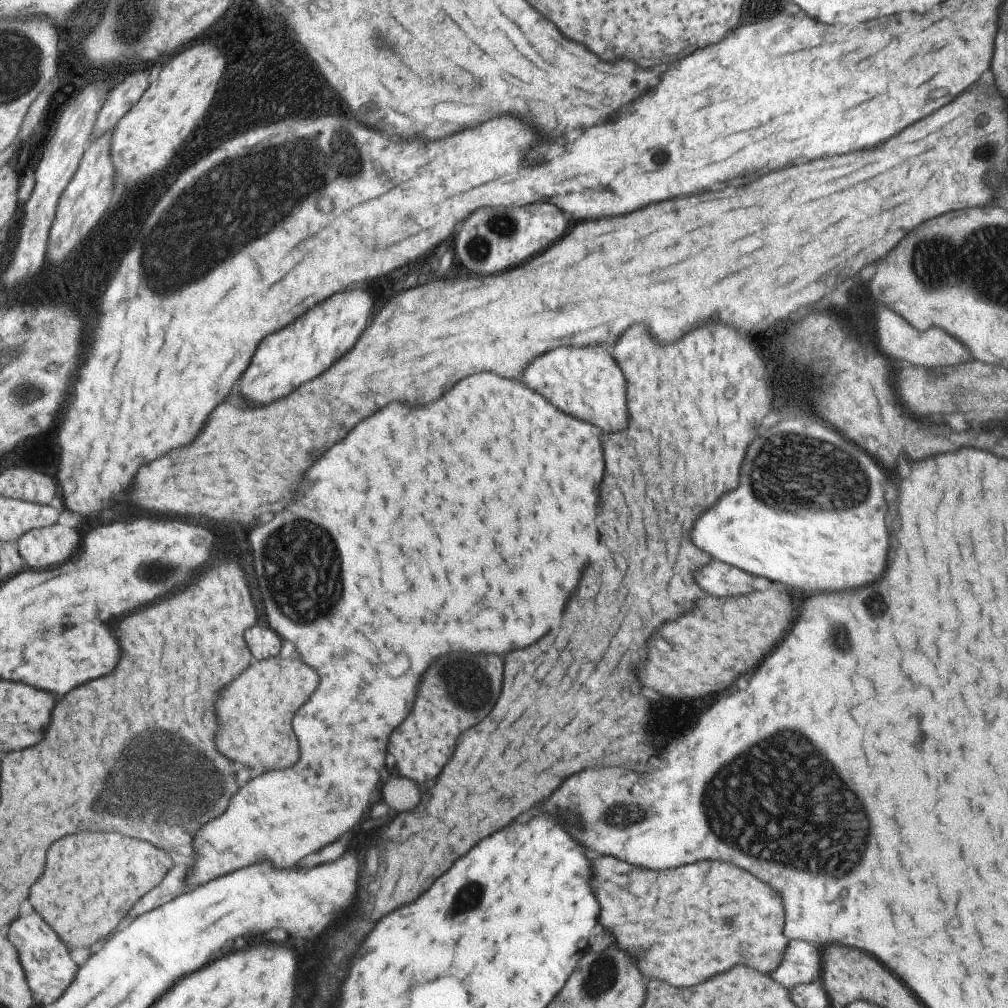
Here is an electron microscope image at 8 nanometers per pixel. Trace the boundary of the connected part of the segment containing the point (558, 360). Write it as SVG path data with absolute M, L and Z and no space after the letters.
M561 346L557 350L551 350L543 354L543 358L531 362L523 380L533 390L547 394L547 398L551 398L551 402L555 402L559 410L575 414L575 418L595 422L595 426L599 426L605 432L617 432L625 428L625 382L617 364L603 346Z

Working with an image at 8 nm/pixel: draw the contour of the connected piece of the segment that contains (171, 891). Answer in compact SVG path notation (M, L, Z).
M177 866L177 868L173 868L167 874L167 878L155 890L151 890L147 896L143 896L135 904L135 908L131 910L131 918L137 920L139 916L143 916L147 912L153 912L153 910L157 910L157 908L161 908L161 906L177 900L185 892L189 892L187 886L185 886L185 876L189 874L189 870L191 870L189 866Z

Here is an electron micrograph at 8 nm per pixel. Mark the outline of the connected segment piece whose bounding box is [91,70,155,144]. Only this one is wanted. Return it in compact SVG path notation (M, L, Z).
M143 70L143 72L137 72L137 74L133 72L133 74L125 76L125 80L119 80L119 82L115 84L115 88L113 88L109 100L105 102L103 110L99 112L99 120L97 120L97 124L95 124L95 132L93 132L93 140L91 140L91 144L93 144L95 140L99 140L99 138L111 134L111 132L119 126L119 122L121 122L121 120L123 120L123 118L135 108L135 104L141 102L143 94L147 94L147 90L151 88L153 78L155 78L155 74L151 74L149 70Z

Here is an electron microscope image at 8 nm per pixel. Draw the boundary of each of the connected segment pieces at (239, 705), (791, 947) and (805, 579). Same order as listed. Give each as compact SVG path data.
M271 658L271 660L255 660L251 670L245 670L227 690L221 690L221 696L215 702L215 710L219 710L219 754L229 762L237 762L251 770L251 778L259 778L269 770L285 770L299 762L299 742L293 732L293 716L295 712L309 700L309 696L319 686L319 674L309 668L301 658Z
M789 940L781 964L769 976L777 984L791 990L795 986L821 980L821 974L823 974L823 964L817 946L801 940Z
M791 416L791 418L783 418L779 424L775 424L773 428L767 428L761 432L761 436L757 436L751 446L747 448L741 468L739 468L739 484L735 490L723 494L709 510L705 510L693 524L691 532L689 532L689 540L693 546L697 546L699 550L703 550L705 554L709 554L713 560L725 562L729 566L735 566L743 572L749 572L753 576L761 576L767 578L769 582L779 582L791 590L801 590L801 592L829 592L829 590L847 590L847 588L855 588L861 584L867 584L871 580L875 580L883 568L885 568L885 554L887 554L887 526L885 526L885 500L883 500L883 474L877 468L877 464L865 454L861 452L857 446L853 446L849 440L845 440L839 432L831 430L825 426L823 420L819 420L817 416Z

